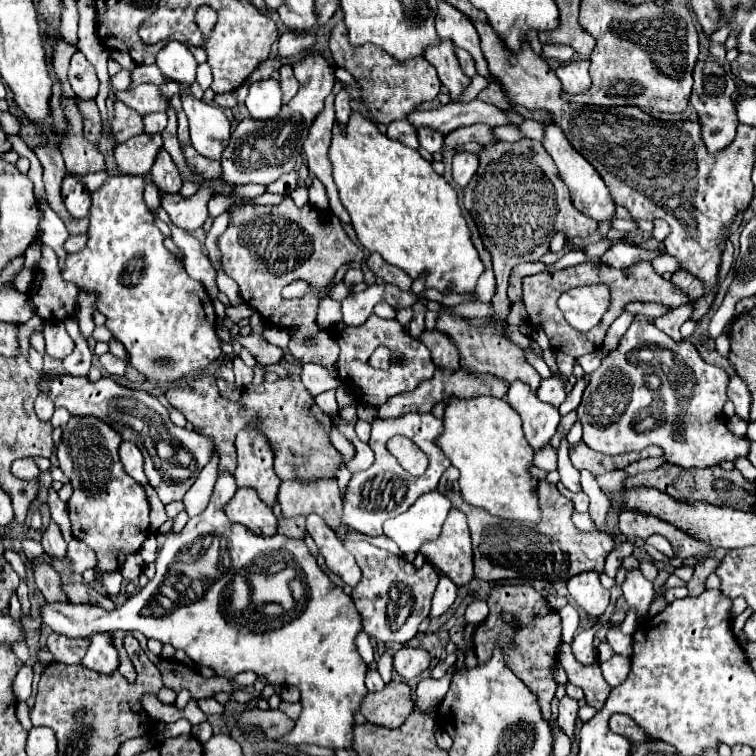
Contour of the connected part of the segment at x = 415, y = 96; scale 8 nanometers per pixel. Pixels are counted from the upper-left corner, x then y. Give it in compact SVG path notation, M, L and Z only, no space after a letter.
M334 27L330 33L330 51L334 57L334 63L338 67L348 69L362 85L362 97L366 107L372 113L372 119L376 123L392 123L396 119L408 117L420 103L434 101L440 93L440 79L436 75L436 69L424 59L424 57L412 57L406 61L398 61L384 49L366 43L360 47L352 47L348 41L348 33L344 27Z

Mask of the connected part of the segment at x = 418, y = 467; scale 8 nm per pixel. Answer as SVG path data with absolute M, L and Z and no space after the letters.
M392 437L388 441L388 451L398 459L398 463L410 473L410 475L422 475L428 467L426 455L406 437Z

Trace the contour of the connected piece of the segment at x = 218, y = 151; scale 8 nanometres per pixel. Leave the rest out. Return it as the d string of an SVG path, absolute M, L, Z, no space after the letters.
M188 93L182 97L182 105L190 123L192 147L200 155L220 163L220 157L230 143L228 117L220 107L212 107L200 99L188 97Z

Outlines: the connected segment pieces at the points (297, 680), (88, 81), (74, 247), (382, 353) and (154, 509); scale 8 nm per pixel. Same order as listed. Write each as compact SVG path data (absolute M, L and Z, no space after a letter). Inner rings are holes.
M232 473L218 475L208 507L200 515L188 519L186 527L180 533L168 535L168 539L164 541L164 545L156 557L156 577L144 589L140 589L140 593L128 597L128 601L122 607L116 607L114 611L108 613L108 611L104 611L100 607L92 607L92 605L50 603L48 607L42 609L42 619L48 627L52 627L52 631L56 631L60 635L68 635L68 637L92 637L98 631L110 631L110 633L114 633L114 631L140 631L148 639L158 639L162 643L170 643L174 649L186 651L186 655L194 663L210 667L220 677L234 679L234 675L238 675L242 671L254 671L258 677L266 677L266 681L270 685L282 685L282 687L292 685L300 691L302 713L300 713L300 719L296 721L296 727L280 741L294 743L294 745L312 743L312 745L320 745L320 747L328 747L328 749L352 749L352 745L354 745L354 739L352 739L354 713L360 711L360 705L368 693L368 689L364 685L368 667L362 661L358 647L354 643L358 633L362 631L362 615L358 613L352 597L346 595L342 587L334 585L330 581L330 577L320 569L320 565L316 563L316 557L308 551L308 547L302 539L290 539L284 535L272 535L272 537L260 535L258 537L250 529L246 529L244 525L228 521L228 517L224 515L224 505L228 503L228 499L232 499L232 495L238 489L234 479L236 477ZM240 541L244 543L244 547L238 547ZM272 549L286 549L288 553L292 553L296 563L304 571L308 583L312 583L312 585L308 585L306 609L296 619L292 619L288 625L268 625L268 627L260 625L260 631L256 631L256 627L250 629L244 623L228 621L224 617L222 607L224 607L224 589L228 587L228 583L232 581L232 575L236 573L236 567L230 567L230 565L250 565L258 557L258 553L268 553ZM164 583L170 583L170 589L172 589L170 603L164 603L164 597L160 593Z
M74 53L72 63L70 63L70 71L68 71L68 79L70 79L70 85L72 85L78 99L88 101L98 95L96 71L86 61L86 57L82 53Z
M84 233L84 235L72 235L72 237L68 237L68 241L64 243L64 249L66 249L66 253L80 251L80 249L86 245L86 239L88 239L88 233Z
M379 346L371 355L369 364L374 369L386 370L390 367L391 351L385 346Z
M150 485L144 487L146 489L146 497L148 497L148 503L150 503L150 531L158 529L168 517L166 517L166 511L164 511L164 503L156 497L154 489Z

